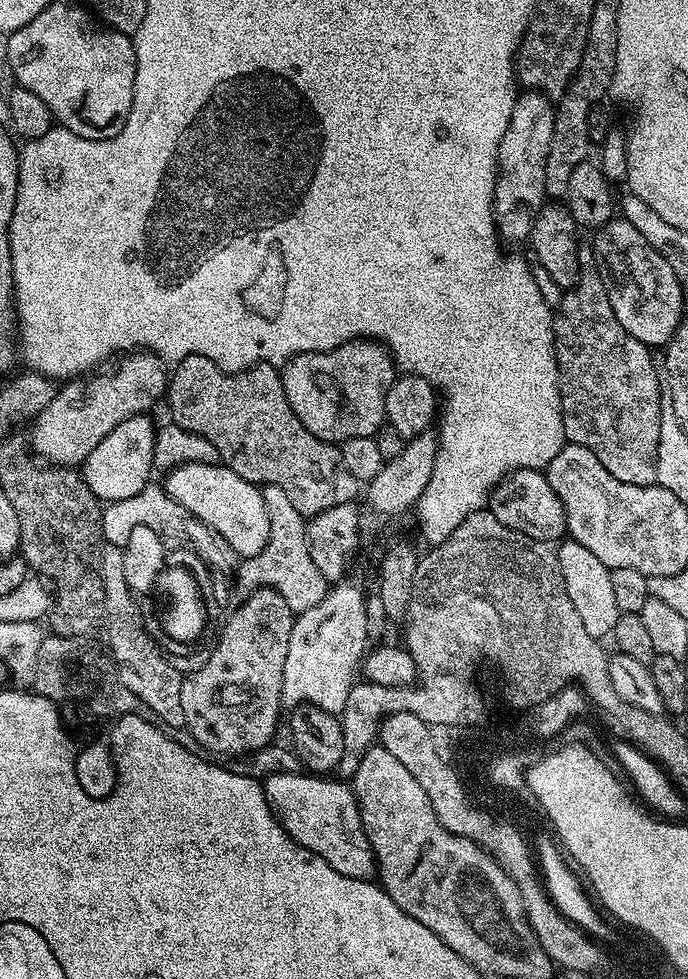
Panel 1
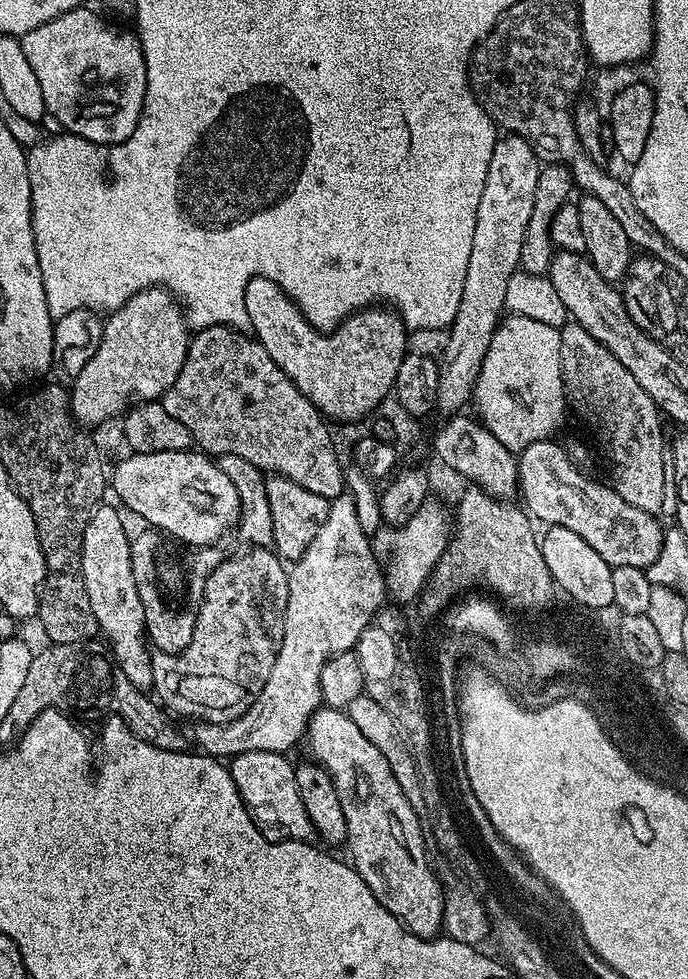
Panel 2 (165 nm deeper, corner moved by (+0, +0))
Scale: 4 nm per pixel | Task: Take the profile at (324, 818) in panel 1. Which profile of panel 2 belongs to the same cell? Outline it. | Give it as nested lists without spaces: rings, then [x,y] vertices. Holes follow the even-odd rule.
[[[250,750],[246,754],[231,757],[227,770],[234,778],[234,786],[238,786],[238,794],[252,815],[256,828],[267,840],[302,840],[305,842],[313,839],[312,823],[306,814],[306,806],[302,806],[302,798],[298,794],[296,774],[293,761],[288,761],[287,755],[270,750]]]

